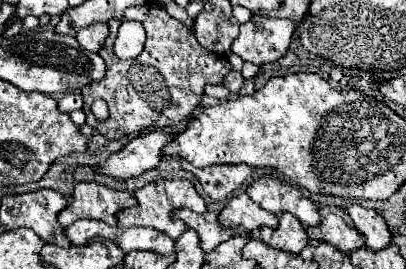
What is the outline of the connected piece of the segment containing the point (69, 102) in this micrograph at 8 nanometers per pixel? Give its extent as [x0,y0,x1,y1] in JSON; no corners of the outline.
[59,94,83,112]

